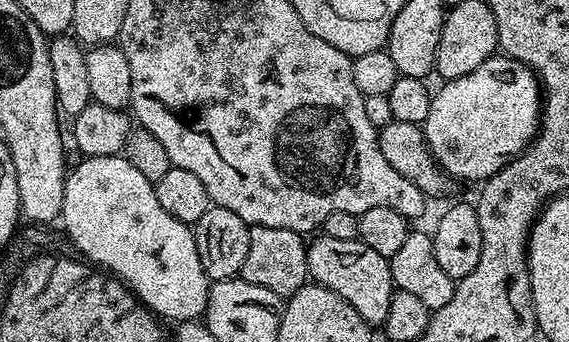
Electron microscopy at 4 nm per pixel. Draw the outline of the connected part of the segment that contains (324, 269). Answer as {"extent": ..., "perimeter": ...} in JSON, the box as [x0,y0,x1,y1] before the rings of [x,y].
{"extent":[307,234,394,326],"perimeter":[[[320,234],[316,241],[307,245],[308,275],[317,284],[329,288],[338,298],[350,302],[354,310],[370,326],[383,326],[386,314],[390,314],[390,302],[394,285],[392,282],[392,266],[389,257],[378,254],[371,246],[359,240],[343,240],[330,238]]]}

